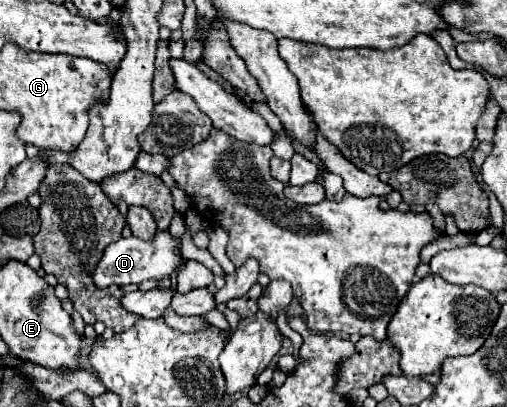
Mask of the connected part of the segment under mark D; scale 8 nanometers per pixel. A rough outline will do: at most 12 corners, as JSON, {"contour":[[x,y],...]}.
{"contour":[[120,238],[104,250],[98,288],[162,280],[182,264],[180,240]]}

